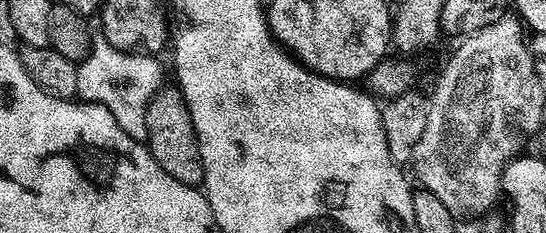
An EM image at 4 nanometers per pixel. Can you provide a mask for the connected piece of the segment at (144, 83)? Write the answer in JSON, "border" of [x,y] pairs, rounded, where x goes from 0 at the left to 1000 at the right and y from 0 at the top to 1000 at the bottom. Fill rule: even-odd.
{"border":[[[176,180],[168,193],[168,223],[156,258],[145,262],[143,386],[139,412],[163,446],[183,446],[201,489],[209,489],[209,524],[238,575],[238,592],[258,609],[269,605],[271,545],[267,489],[271,446],[295,373],[293,275],[278,240],[262,240],[256,215],[229,215],[211,206],[196,180]]]}

